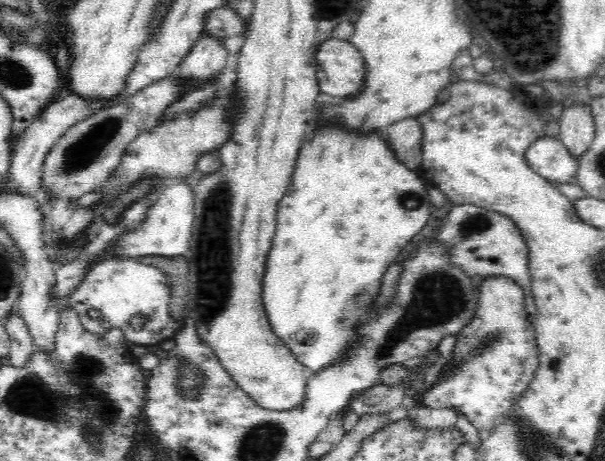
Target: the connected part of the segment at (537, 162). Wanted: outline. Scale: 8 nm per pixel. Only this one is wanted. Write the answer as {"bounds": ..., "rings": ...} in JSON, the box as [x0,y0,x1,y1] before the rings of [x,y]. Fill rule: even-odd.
{"bounds":[525,137,580,184],"rings":[[[539,137],[525,151],[531,169],[555,184],[576,183],[580,160],[573,156],[558,137]]]}

